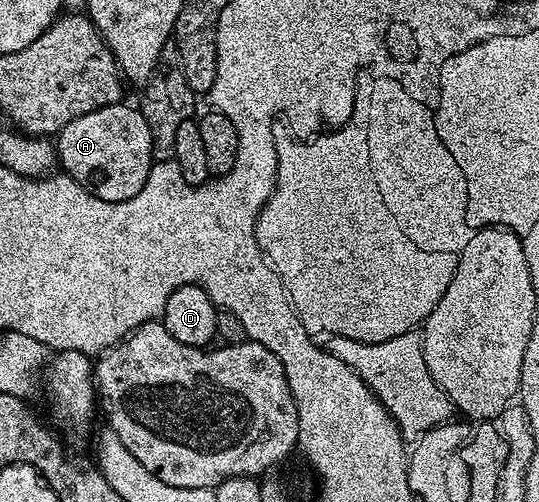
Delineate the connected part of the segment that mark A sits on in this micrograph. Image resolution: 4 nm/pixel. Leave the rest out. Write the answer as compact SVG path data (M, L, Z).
M124 105L86 112L86 116L70 120L70 124L66 124L66 128L62 128L54 138L63 173L107 202L121 202L138 196L146 184L146 176L150 176L154 169L150 127L144 113L135 105Z

